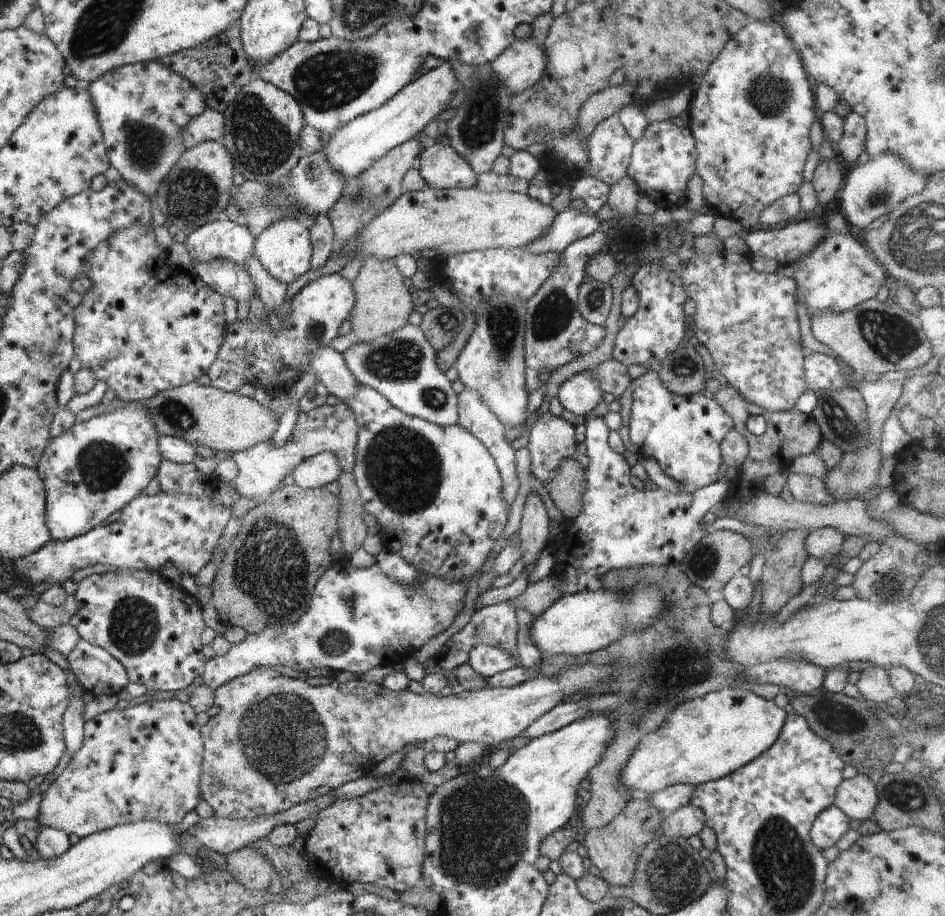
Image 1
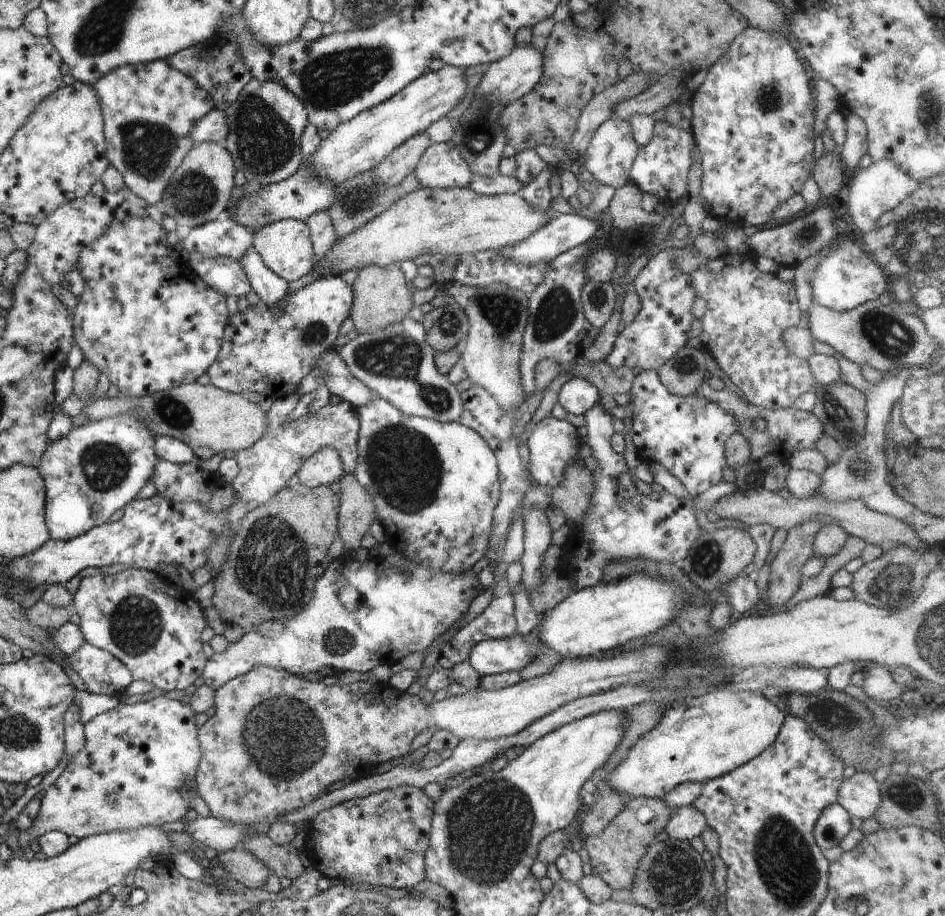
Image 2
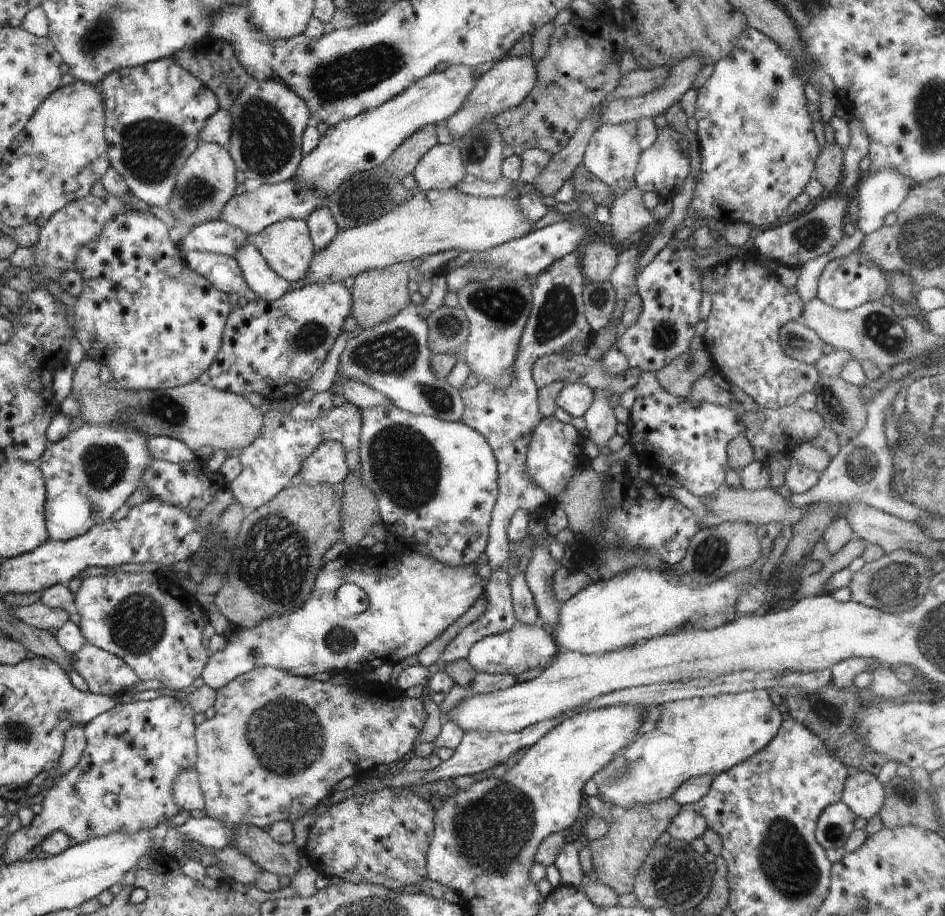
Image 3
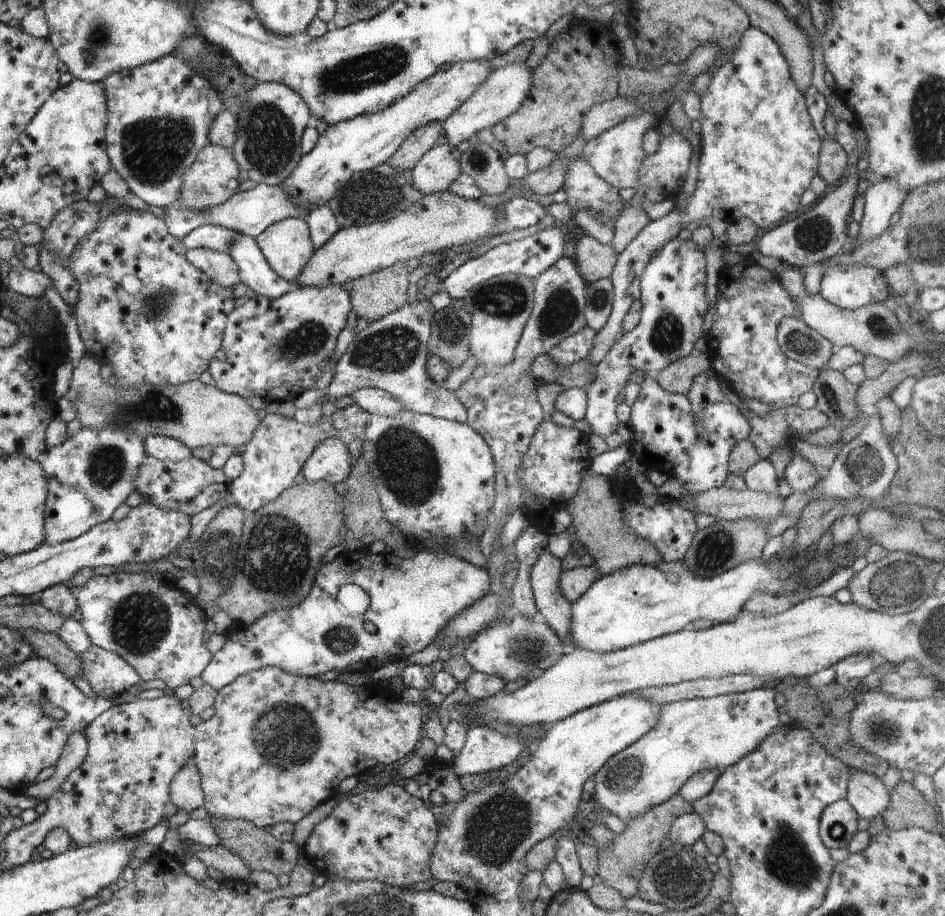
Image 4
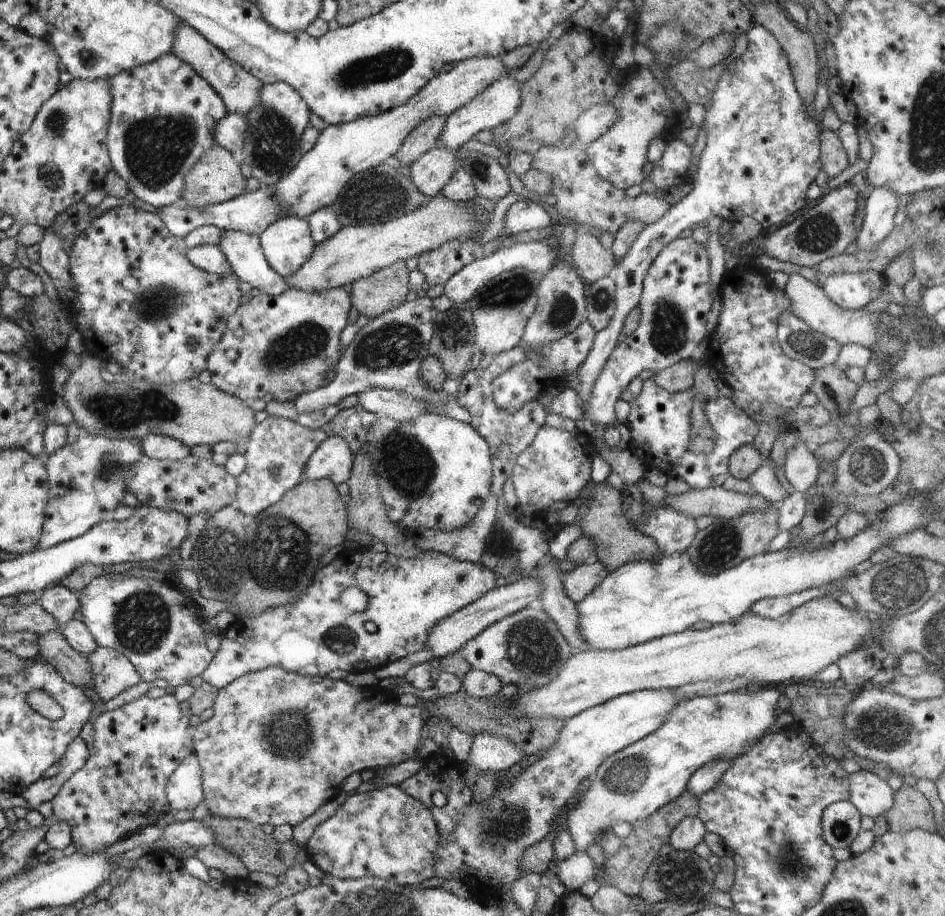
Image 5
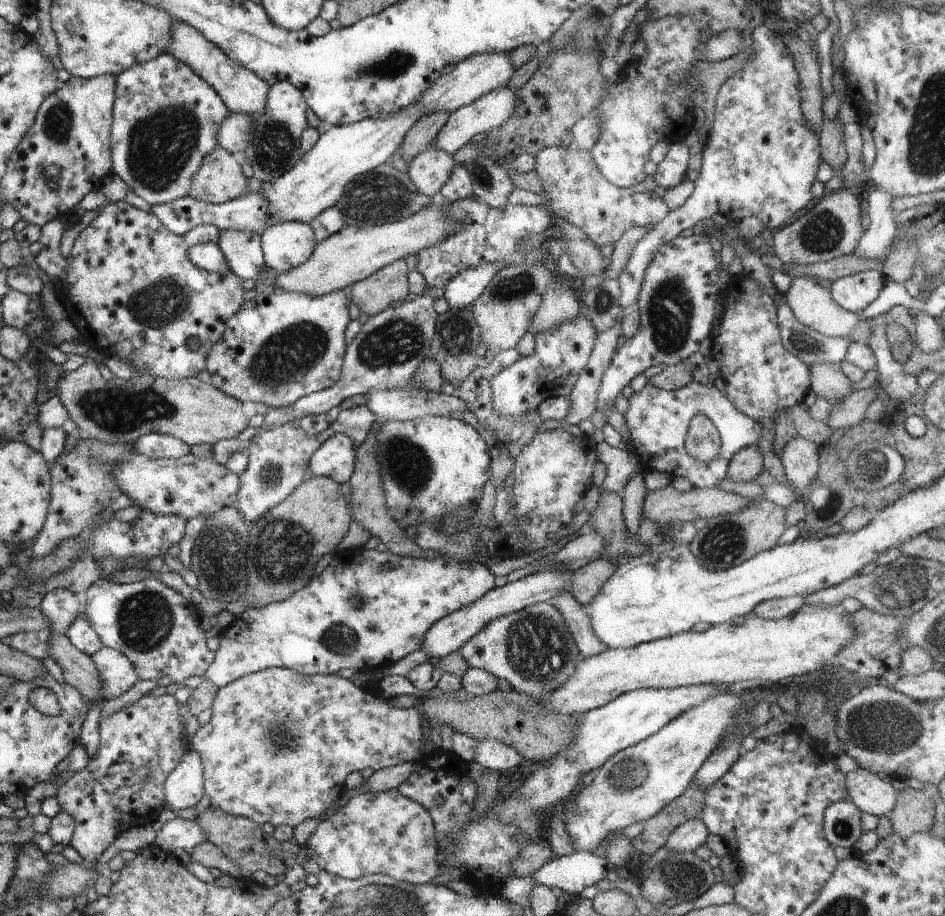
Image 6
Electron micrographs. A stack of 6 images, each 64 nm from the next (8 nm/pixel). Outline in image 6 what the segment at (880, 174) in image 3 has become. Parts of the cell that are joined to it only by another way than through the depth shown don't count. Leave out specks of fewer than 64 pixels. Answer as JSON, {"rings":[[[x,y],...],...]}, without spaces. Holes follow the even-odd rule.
{"rings":[[[870,189],[866,198],[870,227],[863,232],[853,254],[878,261],[890,252],[898,236],[898,224],[894,221],[892,209],[893,196],[882,189]]]}

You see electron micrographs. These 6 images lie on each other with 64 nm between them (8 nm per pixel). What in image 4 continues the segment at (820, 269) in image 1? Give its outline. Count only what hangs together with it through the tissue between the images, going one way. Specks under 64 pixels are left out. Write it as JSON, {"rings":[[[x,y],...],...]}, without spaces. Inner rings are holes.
{"rings":[[[851,265],[847,269],[826,268],[819,293],[840,308],[854,310],[867,304],[882,303],[891,291],[882,271]]]}

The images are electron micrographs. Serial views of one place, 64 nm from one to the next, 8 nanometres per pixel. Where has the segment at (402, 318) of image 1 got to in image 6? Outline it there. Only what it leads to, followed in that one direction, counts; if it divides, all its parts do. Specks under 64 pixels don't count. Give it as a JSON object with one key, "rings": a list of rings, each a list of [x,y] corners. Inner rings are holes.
{"rings":[[[405,259],[382,267],[373,275],[352,284],[351,302],[369,316],[379,313],[391,302],[404,300],[408,291],[408,270]]]}

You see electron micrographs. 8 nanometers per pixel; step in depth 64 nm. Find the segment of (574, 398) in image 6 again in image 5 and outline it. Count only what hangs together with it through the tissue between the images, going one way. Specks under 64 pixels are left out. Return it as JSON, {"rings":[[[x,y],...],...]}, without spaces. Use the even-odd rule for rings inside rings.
{"rings":[[[753,24],[746,33],[748,46],[736,62],[720,77],[716,83],[711,102],[706,106],[704,124],[706,126],[706,146],[700,155],[698,171],[692,182],[694,188],[680,203],[671,206],[668,212],[654,224],[644,225],[638,238],[632,243],[630,250],[614,266],[615,279],[615,311],[604,330],[598,331],[593,340],[594,346],[590,349],[585,361],[577,370],[577,383],[573,388],[579,394],[584,418],[588,415],[589,398],[596,379],[607,363],[609,354],[622,339],[623,322],[632,308],[639,304],[643,289],[643,280],[648,267],[656,255],[669,242],[676,240],[686,228],[696,228],[700,222],[706,222],[714,216],[721,216],[724,220],[734,222],[742,216],[754,217],[764,228],[780,227],[782,222],[792,216],[794,212],[802,210],[807,202],[807,190],[815,182],[821,163],[821,127],[814,120],[805,107],[805,102],[798,94],[794,77],[790,68],[789,58],[783,51],[778,39],[760,24]]]}

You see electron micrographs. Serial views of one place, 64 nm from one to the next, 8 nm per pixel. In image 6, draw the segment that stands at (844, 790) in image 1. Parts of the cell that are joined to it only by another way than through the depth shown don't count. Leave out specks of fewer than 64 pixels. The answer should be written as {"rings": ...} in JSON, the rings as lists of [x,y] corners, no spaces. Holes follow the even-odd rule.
{"rings":[[[858,767],[856,771],[845,774],[845,785],[850,801],[862,812],[868,812],[878,817],[888,816],[895,808],[898,792],[892,787],[889,778]]]}

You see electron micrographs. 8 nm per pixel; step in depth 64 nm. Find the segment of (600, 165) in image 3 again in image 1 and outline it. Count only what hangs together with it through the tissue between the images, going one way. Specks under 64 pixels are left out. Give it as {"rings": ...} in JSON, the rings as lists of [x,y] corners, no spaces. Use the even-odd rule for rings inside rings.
{"rings":[[[616,115],[604,119],[587,140],[587,175],[615,185],[627,175],[634,143]]]}

